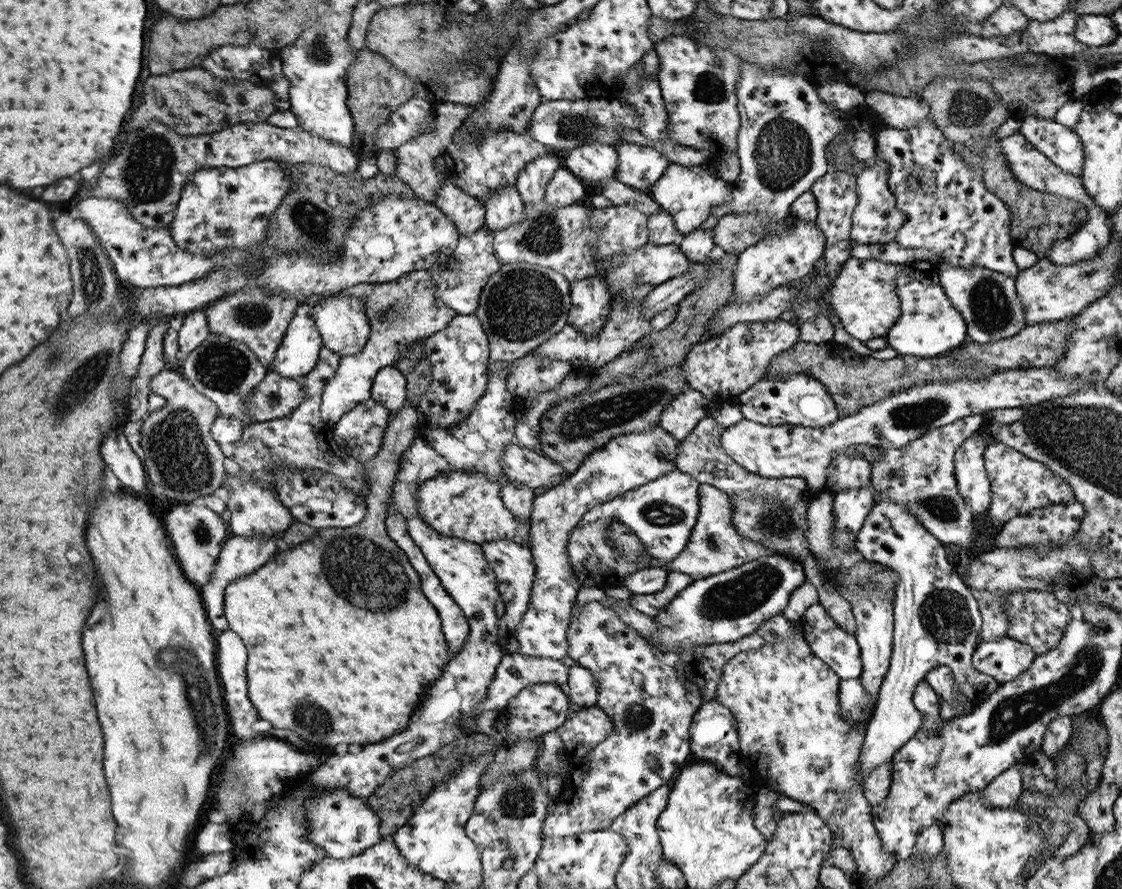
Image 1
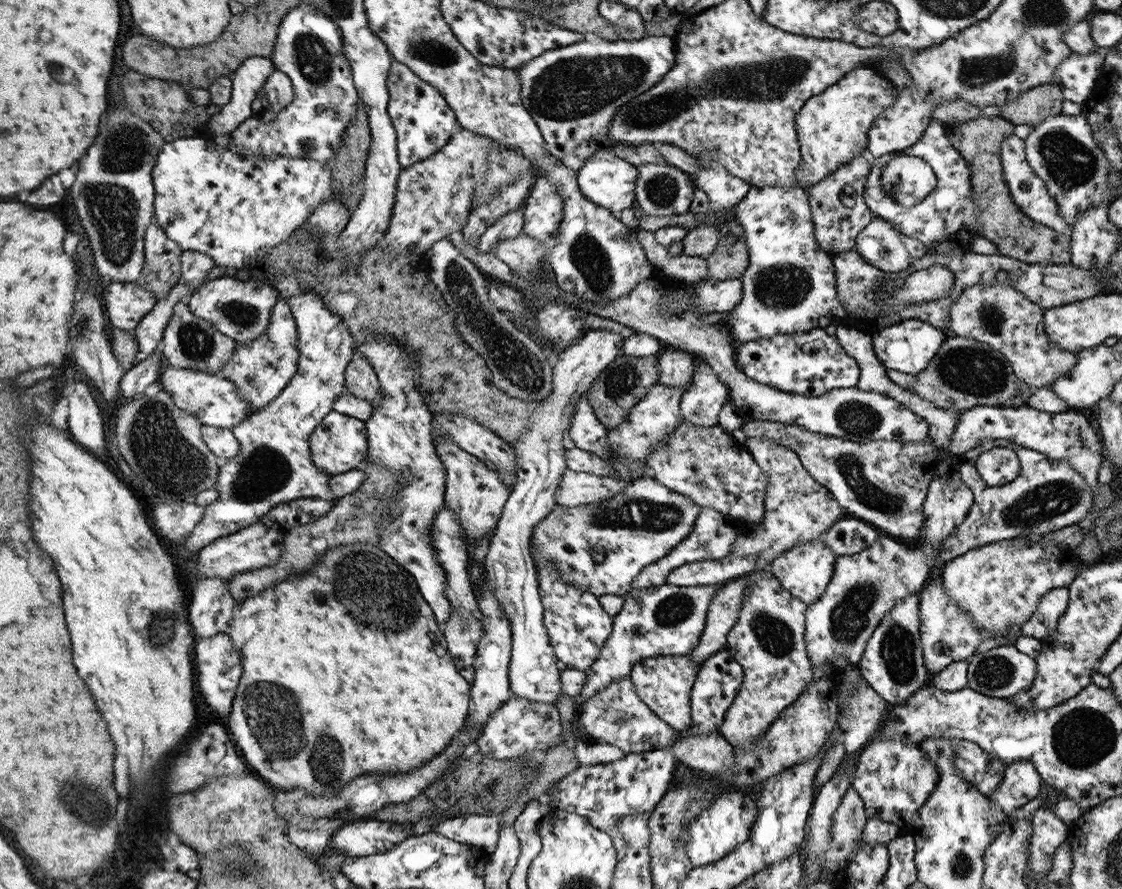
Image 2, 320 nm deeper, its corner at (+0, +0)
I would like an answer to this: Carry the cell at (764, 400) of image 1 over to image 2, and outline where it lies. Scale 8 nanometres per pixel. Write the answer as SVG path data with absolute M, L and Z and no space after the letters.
M822 328L794 334L779 334L739 344L735 359L748 377L781 392L820 396L836 388L855 388L860 369L854 358L840 346L835 335Z

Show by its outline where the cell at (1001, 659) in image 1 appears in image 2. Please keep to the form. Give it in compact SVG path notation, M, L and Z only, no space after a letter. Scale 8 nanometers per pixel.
M1002 646L989 649L986 653L972 656L968 660L967 686L976 692L982 692L986 696L996 698L1012 697L1023 690L1029 690L1035 682L1037 668L1036 660L1028 657L1016 646Z

